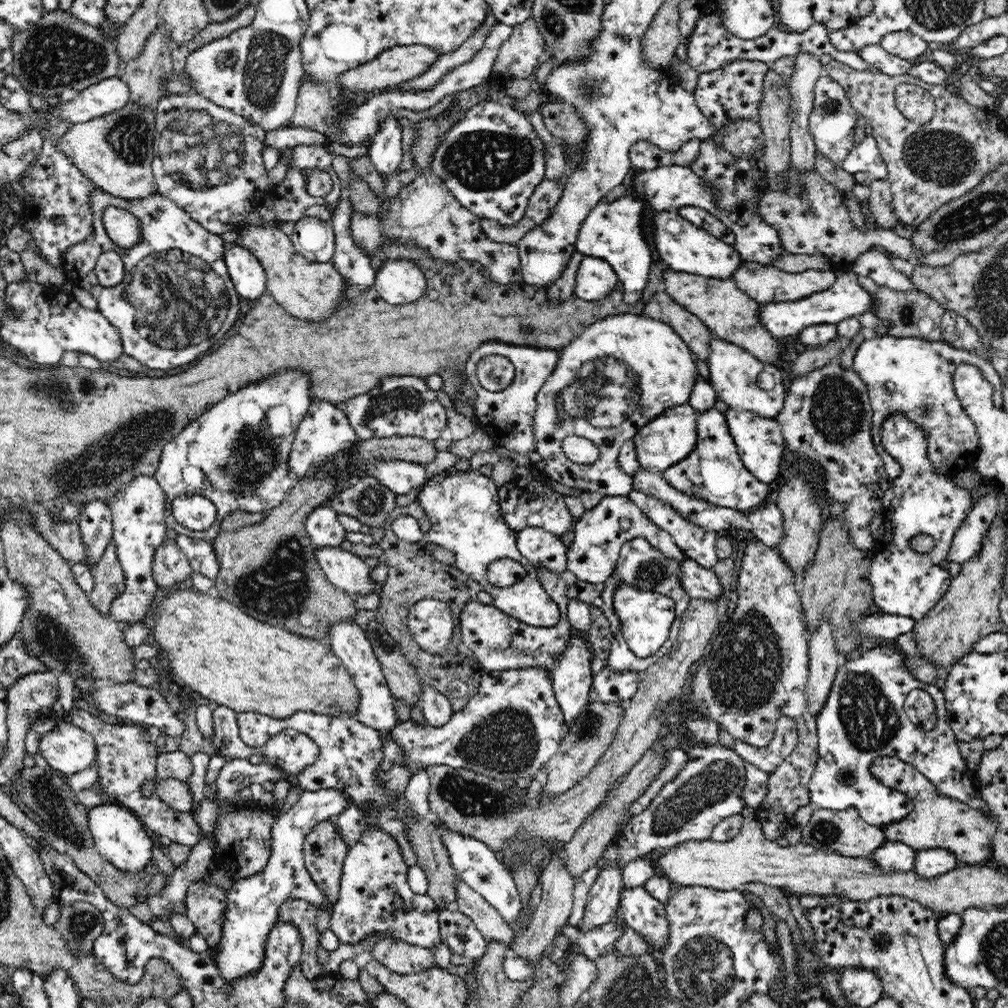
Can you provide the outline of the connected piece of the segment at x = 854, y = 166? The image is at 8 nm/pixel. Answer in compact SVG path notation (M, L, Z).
M866 135L846 157L843 169L850 174L868 172L876 179L887 178L887 164L881 157L877 142L872 135Z

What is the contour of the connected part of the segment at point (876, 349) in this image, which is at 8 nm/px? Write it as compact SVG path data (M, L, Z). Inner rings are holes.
M886 335L868 336L855 354L853 368L866 383L872 405L873 444L892 481L902 475L901 462L886 451L882 440L883 425L892 414L905 416L926 433L926 457L938 474L955 477L973 466L978 458L979 435L976 425L955 393L953 376L960 364L975 365L994 387L994 405L1002 407L1003 385L989 360L978 353L958 349L942 341L929 342L922 338Z

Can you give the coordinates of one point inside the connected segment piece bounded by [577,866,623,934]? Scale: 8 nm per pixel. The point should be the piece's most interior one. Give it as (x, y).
(602, 904)

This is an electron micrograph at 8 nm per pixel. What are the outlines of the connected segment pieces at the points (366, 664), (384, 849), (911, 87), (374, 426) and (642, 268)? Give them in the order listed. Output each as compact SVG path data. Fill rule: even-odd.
M342 618L342 621L336 621L326 630L327 642L331 645L331 649L339 656L346 669L353 675L354 683L361 694L361 702L358 704L358 713L355 718L362 724L378 729L382 734L382 753L385 754L385 760L389 760L391 764L401 765L403 762L403 753L401 748L391 740L389 730L400 720L394 711L394 698L386 684L385 676L381 670L381 664L371 647L365 631L355 621L349 618Z
M377 824L368 826L361 834L362 838L352 846L345 859L340 882L338 902L333 904L330 931L342 944L358 944L360 940L372 936L372 934L387 934L402 942L434 949L440 942L439 912L436 903L428 896L420 896L414 893L407 881L408 865L404 863L401 847L397 840L386 833L384 829L378 829Z
M902 83L895 90L896 106L907 119L917 123L927 123L936 110L931 94L919 85Z
M416 376L387 377L382 380L380 386L366 391L364 394L355 396L345 401L344 414L353 426L358 440L369 440L372 438L391 437L418 437L428 441L441 438L442 432L447 428L448 416L446 408L438 401L436 391L430 389L426 379Z
M620 196L610 204L600 200L587 212L587 217L578 229L575 250L583 256L601 258L610 263L624 288L621 298L626 305L640 304L654 261L650 248L652 244L646 232L646 224L648 224L646 214L648 214L648 206L642 197Z

